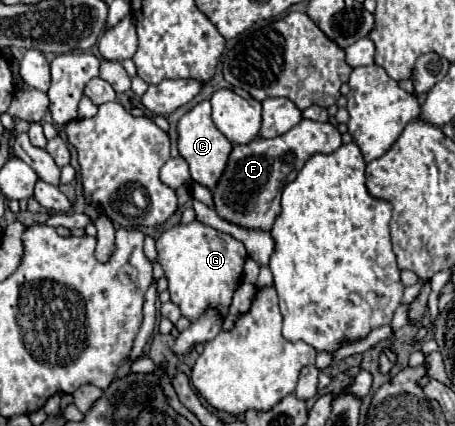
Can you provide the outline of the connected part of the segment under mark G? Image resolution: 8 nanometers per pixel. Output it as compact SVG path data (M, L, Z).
M193 221L189 225L175 225L155 241L159 263L169 281L171 301L181 309L181 315L191 323L197 321L207 309L217 309L221 317L227 315L233 293L237 291L247 259L245 245L227 233L209 225Z

